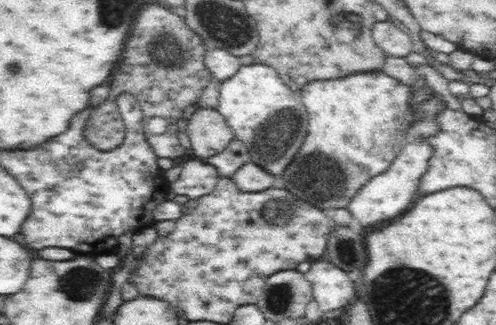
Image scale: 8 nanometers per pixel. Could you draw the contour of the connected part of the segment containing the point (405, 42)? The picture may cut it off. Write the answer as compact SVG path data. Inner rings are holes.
M390 20L377 21L372 28L372 37L389 57L407 58L408 54L413 52L413 42L409 35Z

